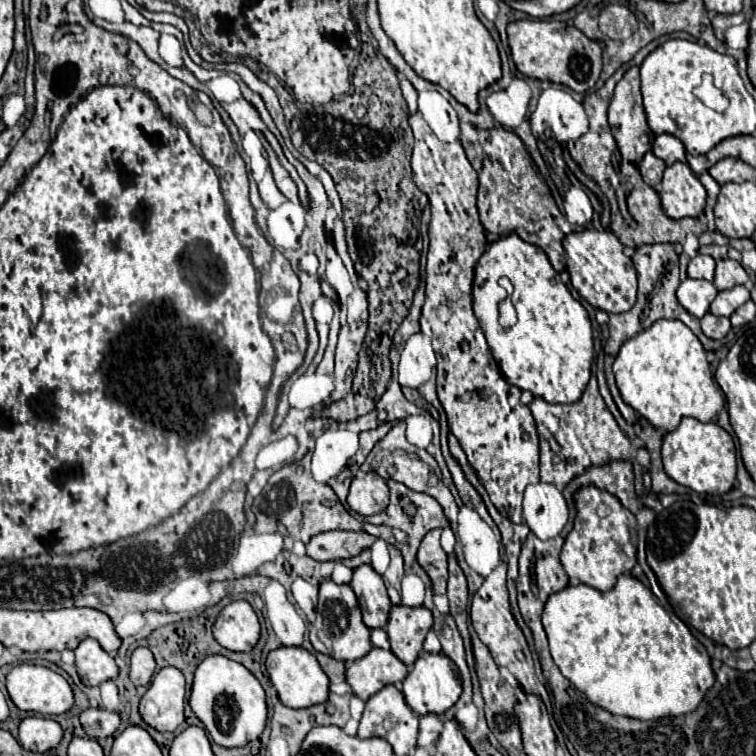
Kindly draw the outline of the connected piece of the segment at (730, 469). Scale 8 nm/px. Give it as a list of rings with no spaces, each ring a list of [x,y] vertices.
[[[684,417],[680,425],[666,433],[662,445],[664,471],[676,483],[690,487],[696,493],[722,495],[732,489],[736,481],[736,445],[734,439],[714,421],[702,423],[692,417]]]

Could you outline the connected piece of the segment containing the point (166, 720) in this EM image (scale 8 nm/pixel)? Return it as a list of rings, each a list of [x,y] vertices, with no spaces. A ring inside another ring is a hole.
[[[176,667],[160,669],[140,699],[140,715],[156,731],[174,731],[184,721],[186,681]]]

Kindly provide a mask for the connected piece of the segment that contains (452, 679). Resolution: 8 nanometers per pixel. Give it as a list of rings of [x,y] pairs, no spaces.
[[[422,651],[418,661],[412,665],[408,677],[404,679],[404,699],[408,703],[408,707],[418,713],[418,715],[442,715],[446,713],[462,695],[462,683],[460,683],[460,675],[456,665],[444,657],[444,653],[426,653]]]

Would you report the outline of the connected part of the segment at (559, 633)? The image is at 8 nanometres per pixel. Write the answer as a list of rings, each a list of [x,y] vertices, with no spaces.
[[[620,575],[616,579],[616,585],[610,589],[610,591],[598,591],[594,587],[588,587],[588,585],[568,585],[564,587],[562,591],[558,593],[552,593],[544,605],[544,611],[542,611],[542,625],[544,625],[544,631],[548,635],[548,641],[550,641],[550,651],[552,651],[552,659],[554,663],[558,665],[558,669],[562,671],[562,675],[580,691],[584,693],[590,703],[610,711],[612,715],[624,715],[624,717],[632,717],[632,719],[640,719],[640,721],[648,721],[648,719],[658,719],[658,717],[674,717],[674,715],[684,715],[684,713],[690,713],[692,709],[696,709],[696,705],[702,701],[704,693],[714,685],[714,671],[712,671],[712,665],[710,665],[710,655],[706,651],[706,647],[692,635],[689,627],[675,618],[672,619],[672,615],[659,603],[658,599],[654,596],[654,593],[642,583],[638,581],[636,577],[632,575]]]

